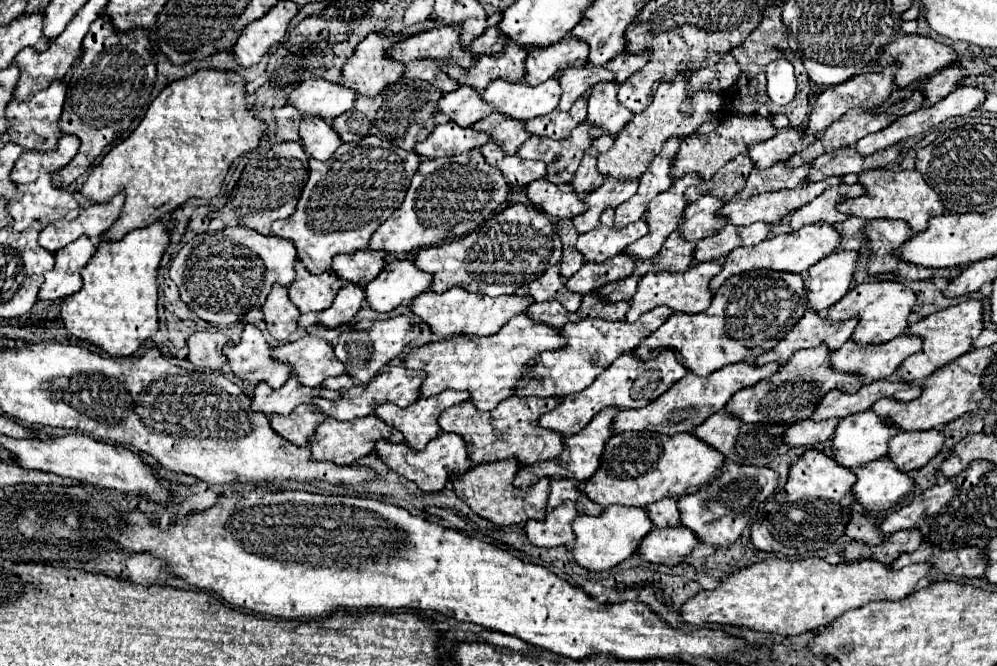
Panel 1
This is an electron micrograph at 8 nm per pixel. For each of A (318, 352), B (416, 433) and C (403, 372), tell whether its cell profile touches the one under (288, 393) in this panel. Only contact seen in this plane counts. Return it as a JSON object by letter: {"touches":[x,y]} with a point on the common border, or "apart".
{"A":{"touches":[304,384]},"B":"apart","C":{"touches":[328,398]}}

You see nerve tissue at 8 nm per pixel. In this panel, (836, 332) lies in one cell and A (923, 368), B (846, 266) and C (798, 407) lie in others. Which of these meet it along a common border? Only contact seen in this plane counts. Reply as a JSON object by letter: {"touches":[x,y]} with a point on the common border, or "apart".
{"A":"apart","B":{"touches":[814,310]},"C":{"touches":[808,348]}}

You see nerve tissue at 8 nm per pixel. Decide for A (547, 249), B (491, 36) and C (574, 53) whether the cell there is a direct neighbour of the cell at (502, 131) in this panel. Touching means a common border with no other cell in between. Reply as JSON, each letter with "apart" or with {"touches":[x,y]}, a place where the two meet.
{"A":"apart","B":"apart","C":"apart"}

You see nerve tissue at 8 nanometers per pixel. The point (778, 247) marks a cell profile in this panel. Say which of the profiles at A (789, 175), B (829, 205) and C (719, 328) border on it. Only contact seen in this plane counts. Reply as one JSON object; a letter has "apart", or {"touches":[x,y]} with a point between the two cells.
{"A":"apart","B":{"touches":[815,222]},"C":{"touches":[758,269]}}

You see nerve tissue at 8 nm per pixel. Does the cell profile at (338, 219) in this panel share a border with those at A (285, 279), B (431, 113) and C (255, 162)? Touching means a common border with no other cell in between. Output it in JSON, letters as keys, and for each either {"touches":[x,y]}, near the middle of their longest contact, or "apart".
{"A":{"touches":[287,238]},"B":{"touches":[382,139]},"C":{"touches":[297,201]}}

